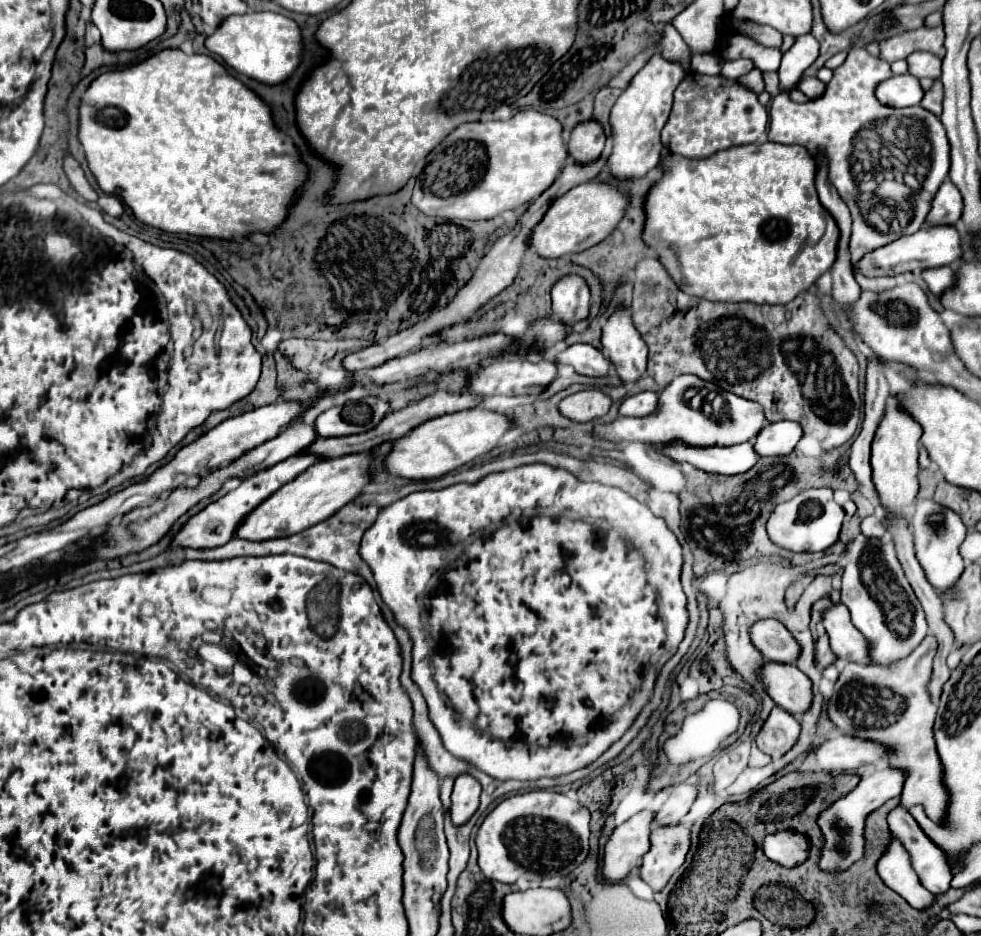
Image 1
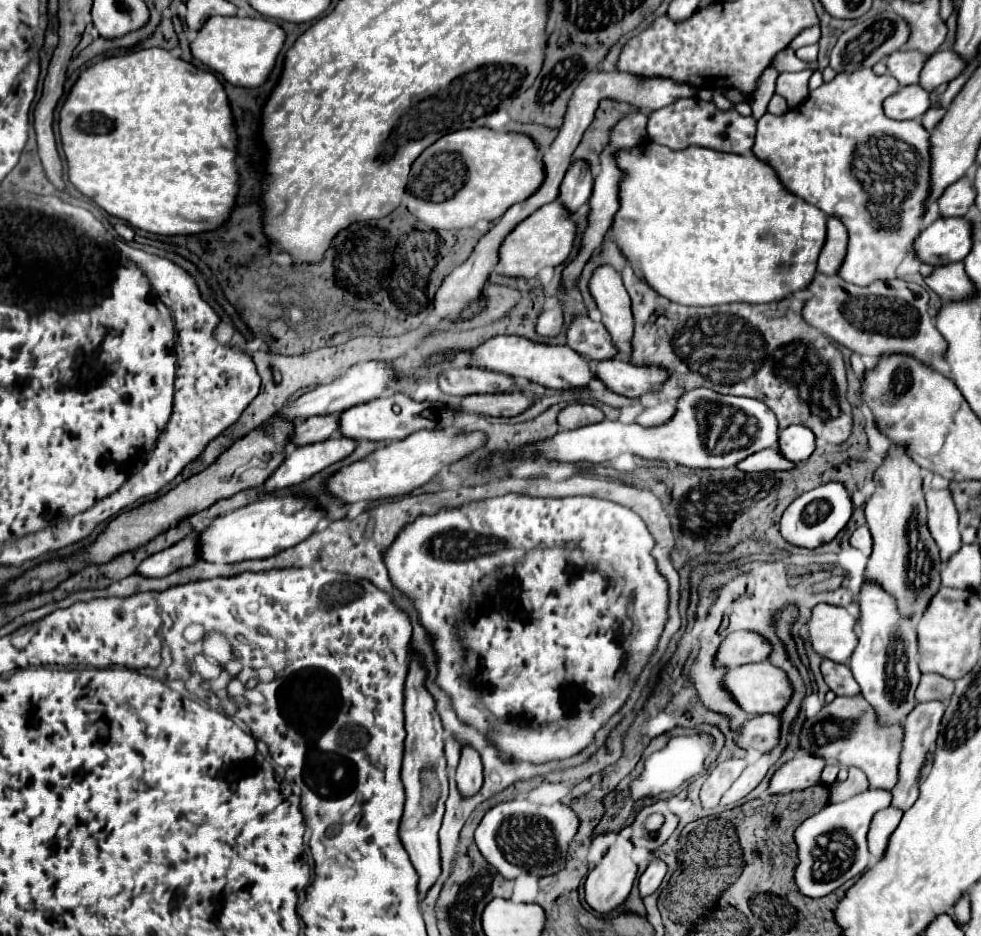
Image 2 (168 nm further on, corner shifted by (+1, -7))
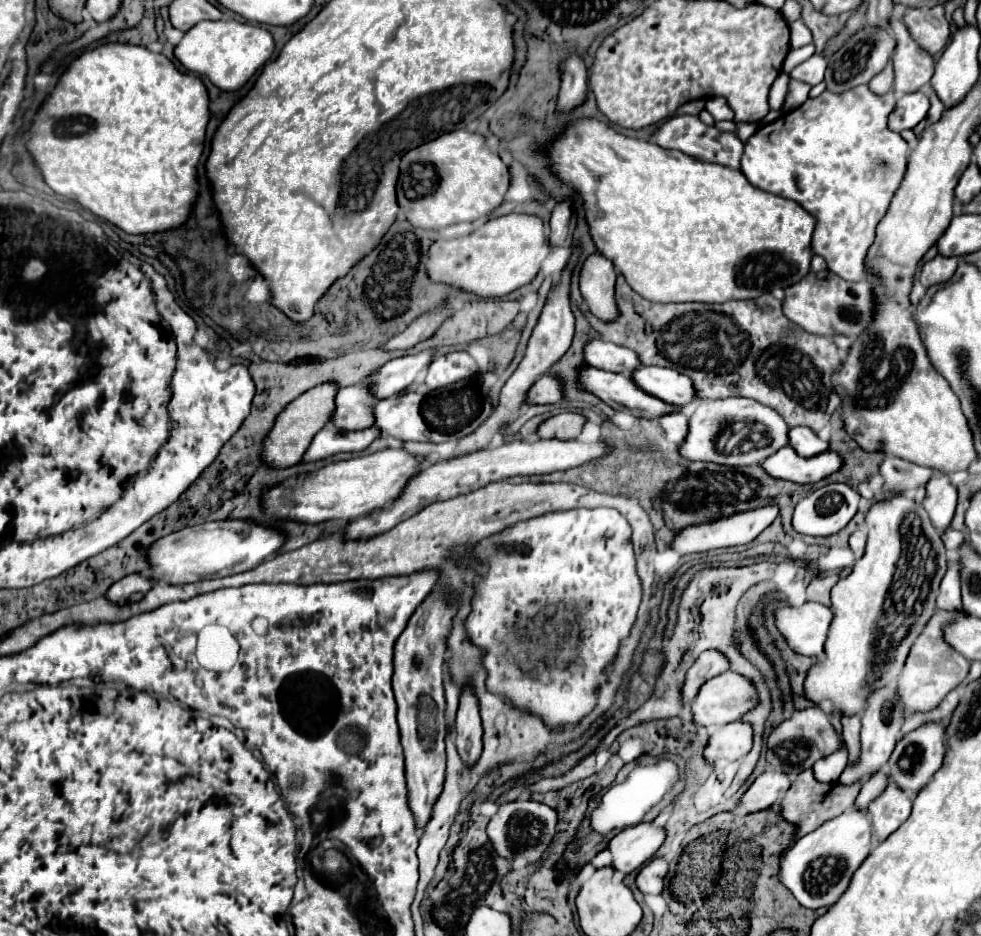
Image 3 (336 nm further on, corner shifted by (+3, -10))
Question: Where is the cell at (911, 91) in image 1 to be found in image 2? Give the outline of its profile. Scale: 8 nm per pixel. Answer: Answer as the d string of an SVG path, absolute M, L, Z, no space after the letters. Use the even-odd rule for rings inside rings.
M907 85L895 95L887 97L883 107L889 119L919 119L931 107L931 99L929 93L919 85Z

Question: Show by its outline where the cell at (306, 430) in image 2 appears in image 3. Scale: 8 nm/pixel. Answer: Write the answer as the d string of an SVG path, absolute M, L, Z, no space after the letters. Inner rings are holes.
M367 384L339 388L335 396L335 410L331 416L331 424L343 432L369 428L373 424L371 408L373 408L373 396Z

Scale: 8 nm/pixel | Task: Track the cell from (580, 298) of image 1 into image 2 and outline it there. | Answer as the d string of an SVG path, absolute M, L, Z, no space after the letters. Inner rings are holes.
M577 317L569 325L567 345L581 355L589 355L593 363L617 357L617 349L603 323L593 323L589 317Z

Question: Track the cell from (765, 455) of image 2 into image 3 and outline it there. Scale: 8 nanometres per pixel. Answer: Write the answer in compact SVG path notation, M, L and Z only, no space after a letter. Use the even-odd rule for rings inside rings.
M785 446L769 456L761 468L773 478L791 480L797 484L813 484L837 472L841 468L841 458L829 450L813 458L801 458L797 452L793 452L791 446Z

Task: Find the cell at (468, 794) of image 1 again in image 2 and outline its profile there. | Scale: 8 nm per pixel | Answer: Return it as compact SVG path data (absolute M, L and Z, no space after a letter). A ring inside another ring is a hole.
M463 745L461 749L461 759L455 771L457 787L461 795L469 797L481 789L483 783L483 763L479 751L475 751L471 745Z

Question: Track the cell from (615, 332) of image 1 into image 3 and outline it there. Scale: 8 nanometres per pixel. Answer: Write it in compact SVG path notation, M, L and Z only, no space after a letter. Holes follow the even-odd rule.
M593 254L581 268L581 296L593 316L603 322L615 322L619 318L619 306L615 300L615 268L613 262L601 254Z

